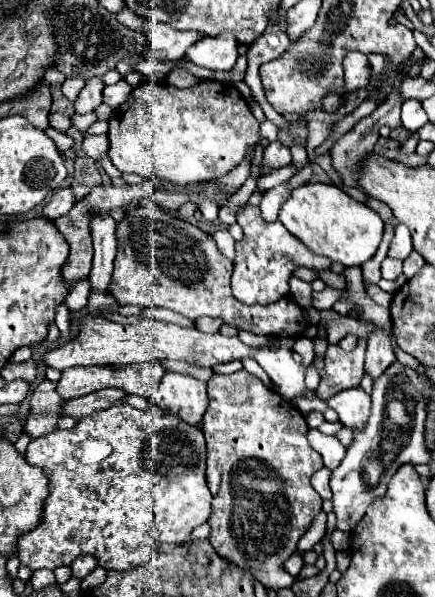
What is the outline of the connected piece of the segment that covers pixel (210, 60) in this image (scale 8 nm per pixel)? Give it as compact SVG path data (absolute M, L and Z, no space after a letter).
M230 32L206 36L186 50L186 58L208 70L232 70L238 58L238 40Z

